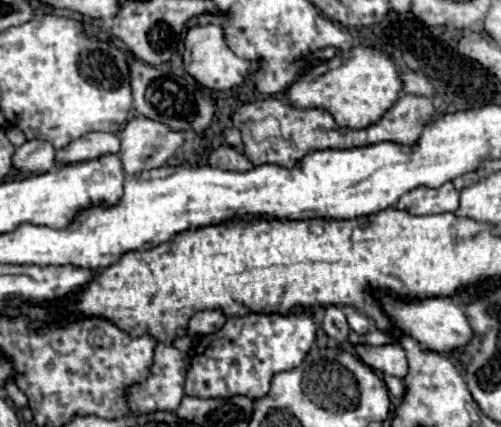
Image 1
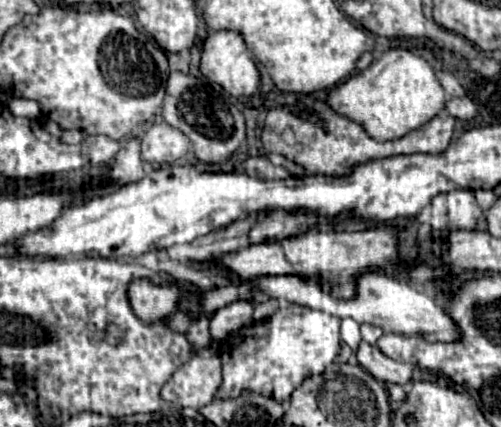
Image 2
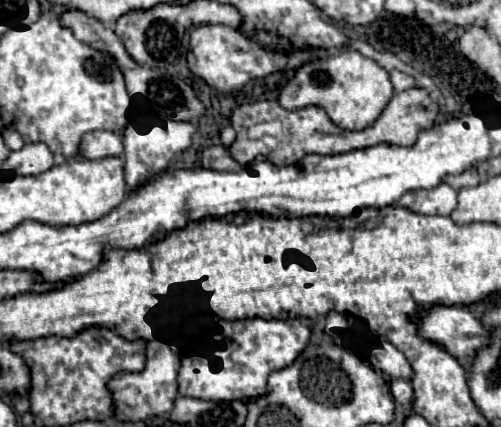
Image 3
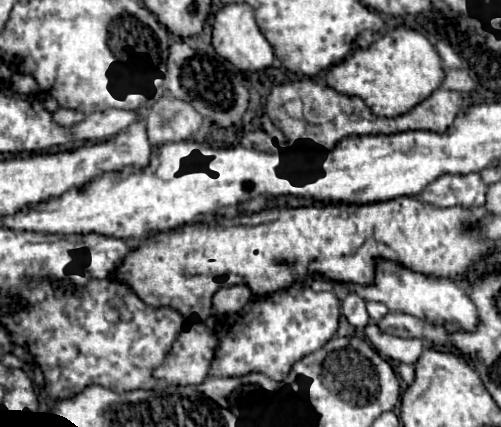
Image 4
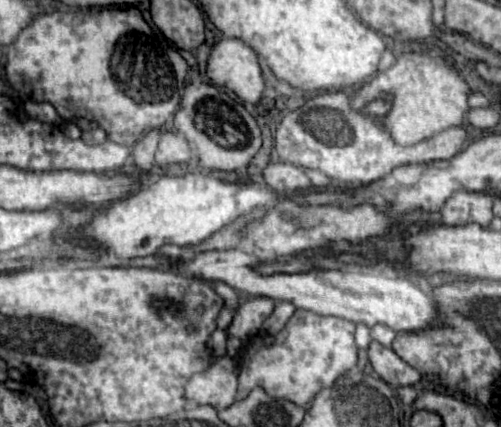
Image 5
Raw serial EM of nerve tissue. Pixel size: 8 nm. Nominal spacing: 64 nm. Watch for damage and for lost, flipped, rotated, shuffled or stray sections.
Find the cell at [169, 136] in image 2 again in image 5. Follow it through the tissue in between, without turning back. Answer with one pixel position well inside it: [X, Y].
[173, 148]

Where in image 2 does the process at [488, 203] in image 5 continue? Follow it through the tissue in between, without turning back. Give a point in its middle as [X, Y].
[458, 210]

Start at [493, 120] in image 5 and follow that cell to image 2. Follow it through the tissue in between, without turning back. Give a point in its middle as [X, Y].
[456, 108]

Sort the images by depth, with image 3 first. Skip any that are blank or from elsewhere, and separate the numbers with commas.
3, 1, 4, 2, 5

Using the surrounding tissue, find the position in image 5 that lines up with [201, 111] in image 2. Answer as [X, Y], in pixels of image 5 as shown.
[214, 116]

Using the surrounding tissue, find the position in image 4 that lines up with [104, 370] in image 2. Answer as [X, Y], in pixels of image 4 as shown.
[109, 345]

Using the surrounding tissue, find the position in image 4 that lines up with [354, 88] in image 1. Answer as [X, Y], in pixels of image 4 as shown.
[385, 76]

